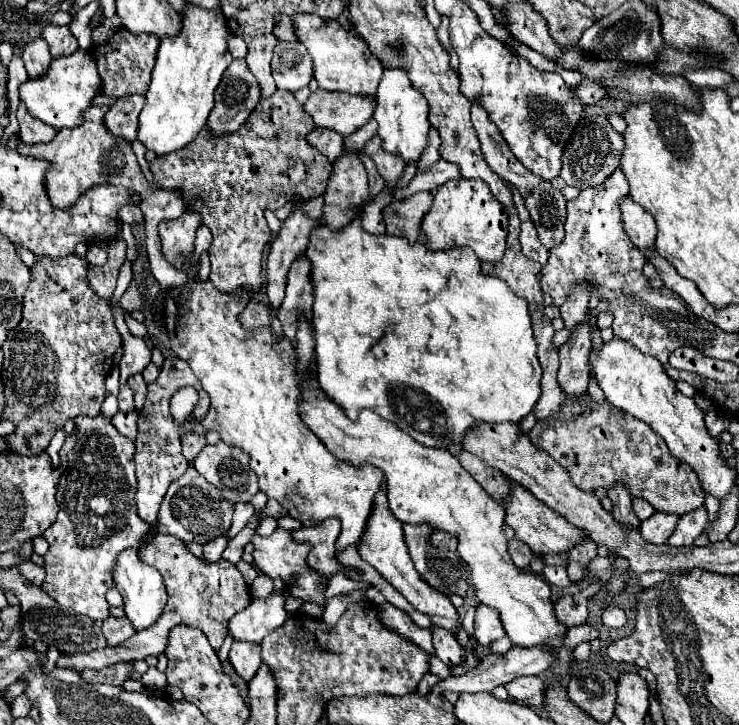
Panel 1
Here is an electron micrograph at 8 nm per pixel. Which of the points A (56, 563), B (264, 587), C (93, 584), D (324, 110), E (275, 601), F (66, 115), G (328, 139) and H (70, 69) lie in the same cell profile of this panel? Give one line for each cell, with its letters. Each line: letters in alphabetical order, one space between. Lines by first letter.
A C
B
D
E
F H
G

